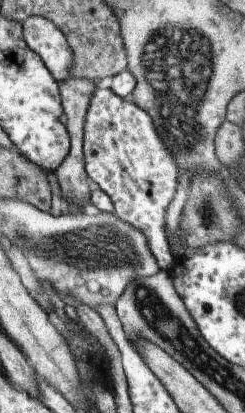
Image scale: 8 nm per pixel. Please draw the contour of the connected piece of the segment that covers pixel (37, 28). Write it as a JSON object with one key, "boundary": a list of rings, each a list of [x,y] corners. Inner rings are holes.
{"boundary":[[[31,16],[21,24],[23,43],[48,69],[58,83],[70,78],[71,52],[62,33],[45,18]]]}

